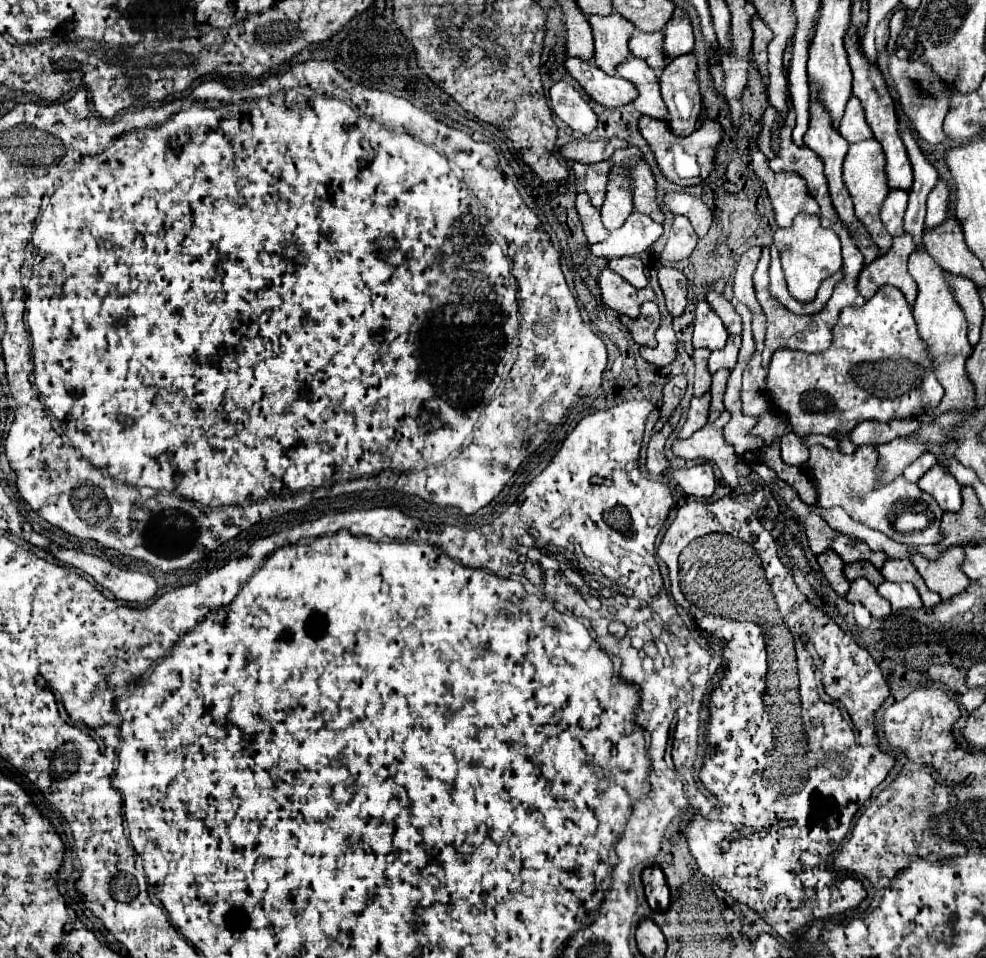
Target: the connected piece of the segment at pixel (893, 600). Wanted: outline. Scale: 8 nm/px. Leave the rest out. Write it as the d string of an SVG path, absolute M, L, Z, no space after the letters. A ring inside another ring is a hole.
M884 581L880 587L878 587L878 593L890 601L892 609L898 611L898 609L918 609L922 607L922 601L920 601L920 595L916 591L916 587L912 583L892 583L892 581Z

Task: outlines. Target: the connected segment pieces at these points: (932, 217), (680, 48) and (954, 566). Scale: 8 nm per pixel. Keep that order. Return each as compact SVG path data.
M938 179L934 189L928 195L928 215L926 227L936 227L948 217L948 203L950 203L950 187L944 179Z
M682 7L674 9L674 15L668 21L668 25L664 29L664 35L666 35L664 49L666 49L666 55L670 59L678 57L678 55L686 55L694 49L692 21L690 21L690 15Z
M952 545L950 549L942 549L938 559L930 561L922 557L920 553L912 553L910 561L926 581L926 585L940 593L942 599L950 599L952 595L964 591L970 583L970 579L960 571L960 563L964 557L964 549L958 545Z

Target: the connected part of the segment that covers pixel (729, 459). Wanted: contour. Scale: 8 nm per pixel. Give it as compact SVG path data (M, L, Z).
M724 411L714 423L706 423L692 437L674 441L672 451L682 459L702 459L716 463L722 471L724 481L734 489L738 487L738 473L736 473L738 455L734 453L734 447L724 441L722 435L722 427L728 421L730 421L730 413Z

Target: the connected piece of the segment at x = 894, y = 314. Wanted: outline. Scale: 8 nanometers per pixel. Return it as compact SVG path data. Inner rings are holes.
M882 287L862 307L844 307L838 323L832 331L832 345L822 353L804 353L794 349L778 349L772 355L766 377L770 399L788 415L792 431L798 437L804 435L838 435L852 431L862 421L884 421L892 417L914 417L918 409L938 405L944 397L944 389L934 375L934 365L926 351L926 345L918 337L916 323L912 319L912 307L896 287Z

